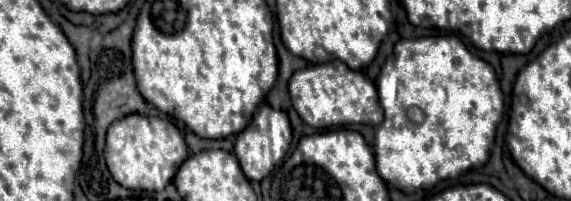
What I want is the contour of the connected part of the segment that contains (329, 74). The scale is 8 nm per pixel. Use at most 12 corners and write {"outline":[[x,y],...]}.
{"outline":[[341,60],[289,80],[313,128],[381,124],[375,84]]}

